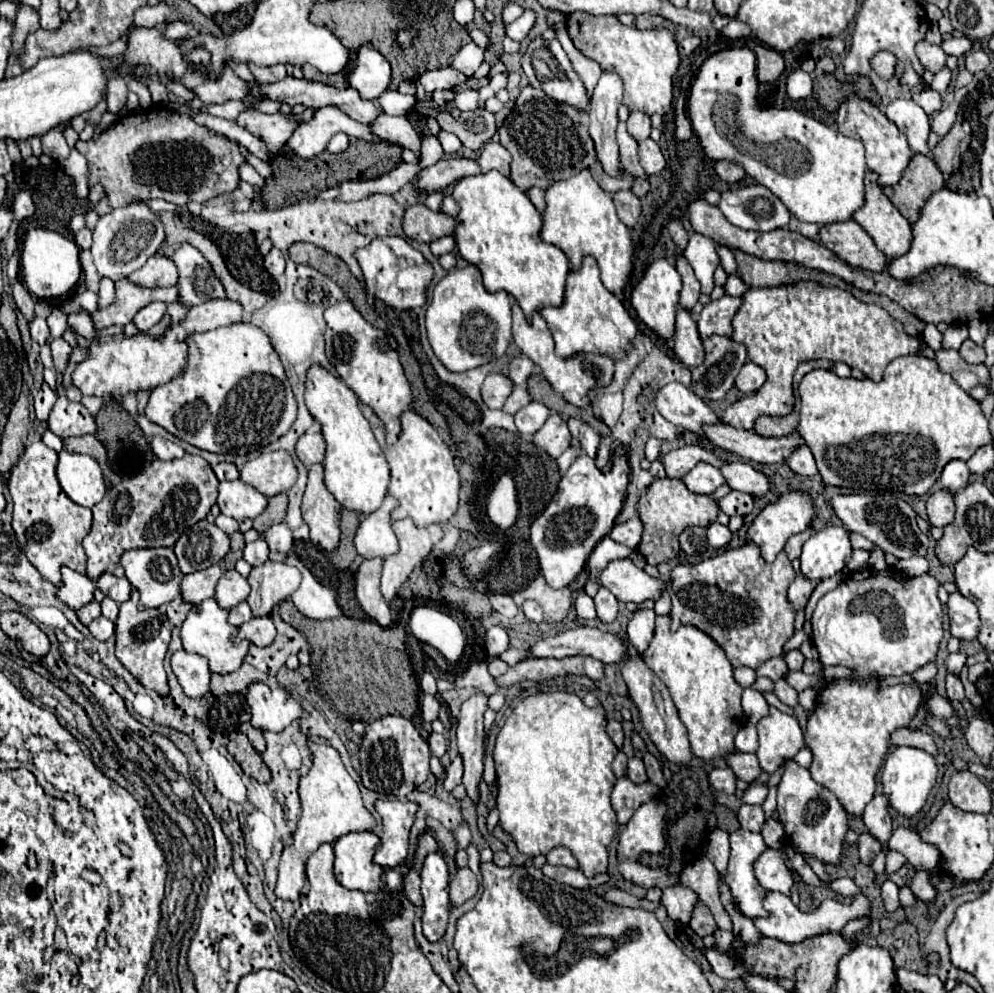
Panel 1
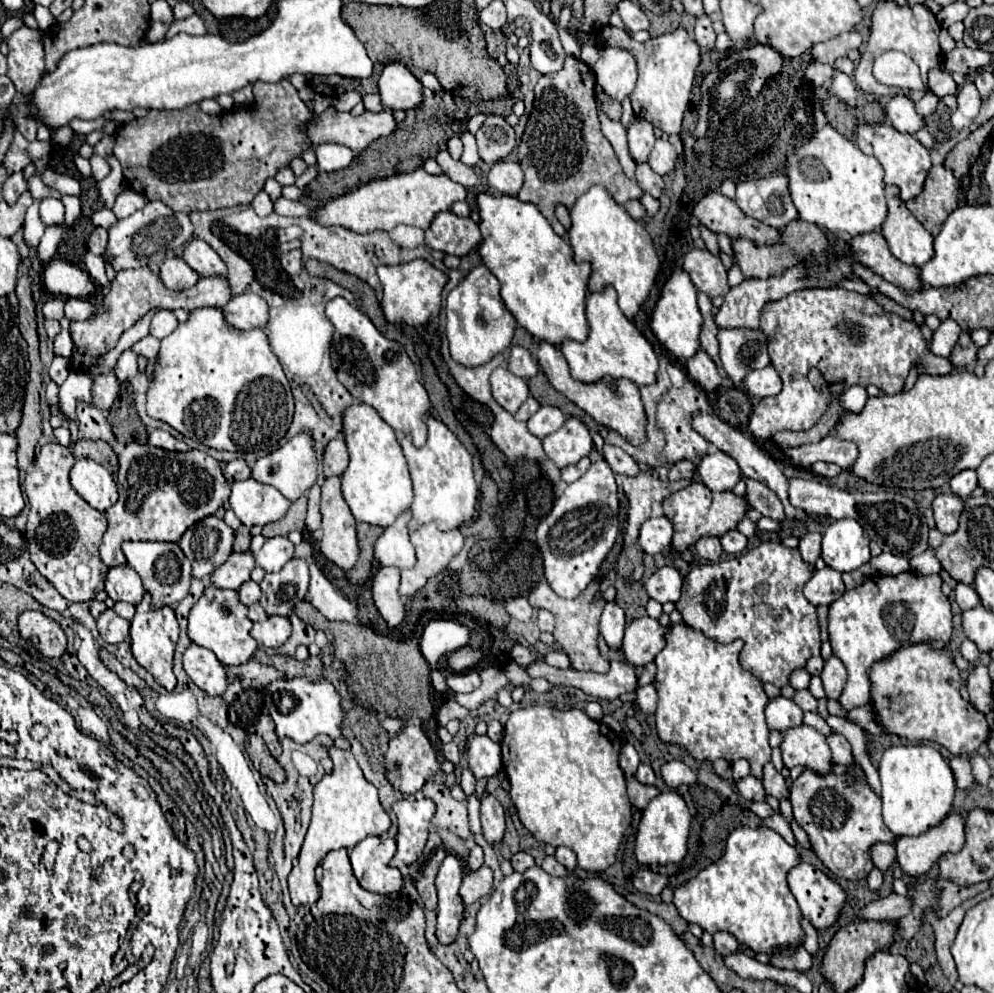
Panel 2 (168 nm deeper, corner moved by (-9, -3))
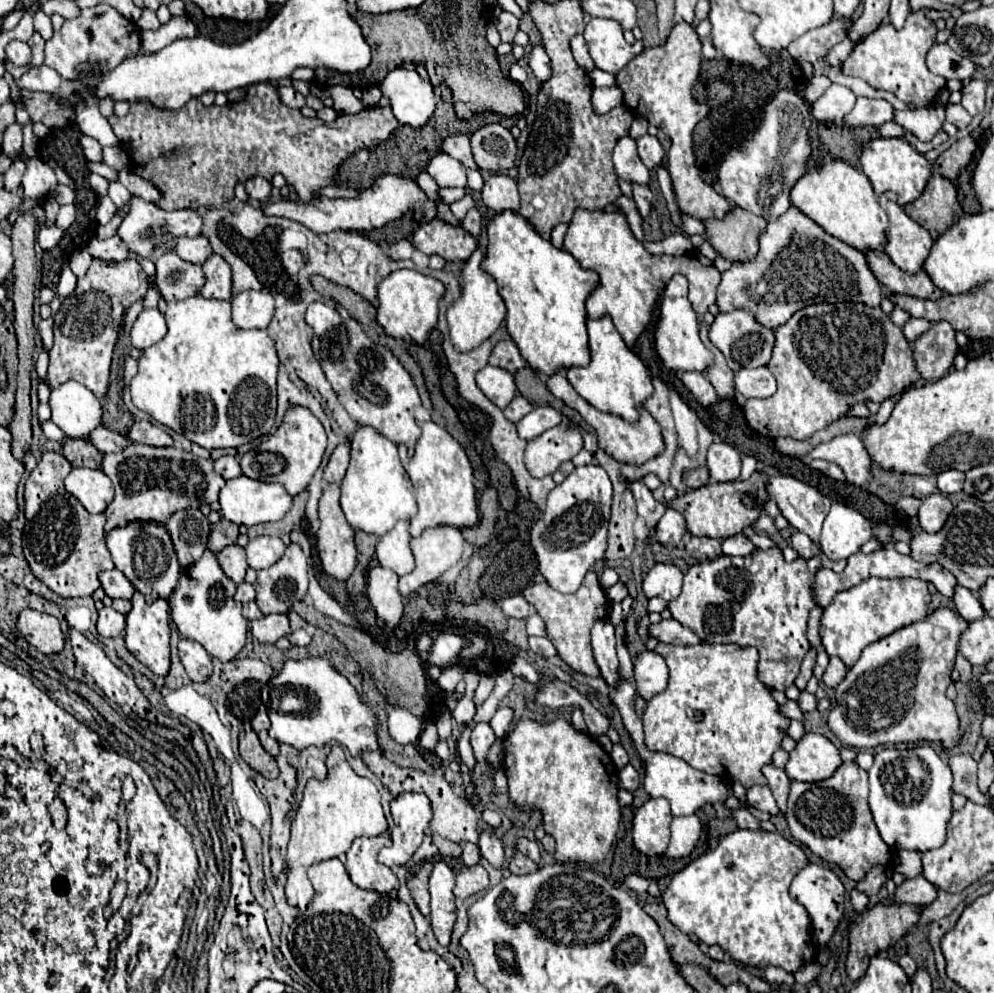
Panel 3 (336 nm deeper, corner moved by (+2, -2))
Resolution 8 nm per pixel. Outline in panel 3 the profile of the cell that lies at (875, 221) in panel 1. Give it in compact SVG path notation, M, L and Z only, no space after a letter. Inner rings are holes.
M884 192L878 196L878 204L888 214L888 232L884 252L890 260L904 272L918 272L932 248L930 234L918 226L906 212L896 204L894 192Z

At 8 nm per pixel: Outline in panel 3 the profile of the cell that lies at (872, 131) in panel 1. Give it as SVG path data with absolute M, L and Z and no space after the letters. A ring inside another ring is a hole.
M874 138L870 142L864 144L862 154L860 154L860 166L864 170L864 174L870 178L874 192L882 194L886 190L892 190L898 194L898 204L904 206L912 200L916 200L928 178L930 178L930 170L926 166L926 158L916 152L904 138Z

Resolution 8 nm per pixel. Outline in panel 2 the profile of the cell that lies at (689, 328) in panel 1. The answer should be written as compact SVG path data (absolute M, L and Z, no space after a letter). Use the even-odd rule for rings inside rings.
M703 349L695 357L691 357L685 363L685 367L687 367L687 375L697 385L701 385L701 389L705 389L705 391L715 391L723 383L723 377L721 377L717 365Z

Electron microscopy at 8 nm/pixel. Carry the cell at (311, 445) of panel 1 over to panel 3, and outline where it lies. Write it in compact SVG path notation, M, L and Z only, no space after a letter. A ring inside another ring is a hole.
M342 442L334 448L334 452L328 458L328 464L324 468L324 480L326 482L340 482L344 478L344 472L348 468L348 460L350 460L350 444Z

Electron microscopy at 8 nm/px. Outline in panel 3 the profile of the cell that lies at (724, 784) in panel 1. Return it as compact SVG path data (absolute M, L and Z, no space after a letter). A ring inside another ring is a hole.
M754 784L754 788L748 788L746 790L746 800L750 806L758 808L758 810L766 810L770 812L772 816L778 814L778 808L776 808L776 802L772 798L772 792L768 786L758 786Z

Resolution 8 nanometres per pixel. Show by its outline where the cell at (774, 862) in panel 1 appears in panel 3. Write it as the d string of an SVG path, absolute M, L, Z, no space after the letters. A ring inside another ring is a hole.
M808 864L794 876L794 880L790 884L790 896L806 908L806 912L810 916L810 932L814 936L814 942L818 946L824 946L830 940L830 936L832 936L834 928L838 926L842 912L844 912L844 886L838 880L838 876L824 866Z

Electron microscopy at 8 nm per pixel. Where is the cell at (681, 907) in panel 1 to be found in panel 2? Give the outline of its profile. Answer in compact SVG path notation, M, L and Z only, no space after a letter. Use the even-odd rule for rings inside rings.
M737 827L727 837L725 855L717 861L699 871L693 879L689 879L685 885L675 889L673 903L679 911L679 915L691 923L699 925L703 931L709 931L711 935L715 931L731 933L743 947L747 947L753 953L765 953L773 955L775 949L781 949L785 945L803 945L805 931L801 927L801 909L787 885L787 873L801 863L801 857L795 847L791 847L779 833L767 827Z

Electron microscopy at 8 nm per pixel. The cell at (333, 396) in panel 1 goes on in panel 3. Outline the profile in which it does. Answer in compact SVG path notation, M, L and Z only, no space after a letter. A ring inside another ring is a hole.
M358 426L350 436L350 466L340 484L340 506L352 528L384 536L398 520L410 520L416 514L416 498L410 476L400 464L398 448L370 426Z

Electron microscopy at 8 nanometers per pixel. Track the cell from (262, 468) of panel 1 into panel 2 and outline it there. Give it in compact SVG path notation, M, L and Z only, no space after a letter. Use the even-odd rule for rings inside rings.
M309 431L297 433L293 439L289 439L283 447L269 453L267 457L261 457L255 461L251 475L267 485L277 487L289 501L297 501L301 495L305 495L317 481L317 451L315 451L315 439Z

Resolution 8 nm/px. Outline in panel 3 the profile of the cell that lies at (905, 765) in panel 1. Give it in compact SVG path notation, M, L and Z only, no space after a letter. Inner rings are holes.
M916 746L910 750L898 750L898 748L884 748L874 756L874 764L868 770L868 780L870 780L870 810L874 816L874 822L878 826L878 832L882 836L882 840L892 848L892 850L932 850L944 844L946 840L946 824L952 816L952 804L950 804L950 796L952 796L952 772L948 768L946 762L940 760L940 756L930 748L930 746ZM902 756L916 756L920 758L920 762L926 768L926 778L922 782L922 798L914 798L910 804L898 802L892 794L888 794L884 790L884 784L880 780L880 774L884 770L886 764L894 762L894 758L902 758Z

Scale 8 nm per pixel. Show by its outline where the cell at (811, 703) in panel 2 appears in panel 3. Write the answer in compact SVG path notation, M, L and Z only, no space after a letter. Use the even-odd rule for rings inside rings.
M802 690L800 692L800 696L798 696L798 706L802 708L802 712L812 712L812 710L816 710L816 698L814 698L814 694L810 694L810 692L806 692L806 690Z

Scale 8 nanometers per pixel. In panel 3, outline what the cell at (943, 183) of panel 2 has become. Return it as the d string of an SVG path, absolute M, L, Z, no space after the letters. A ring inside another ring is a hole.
M932 174L922 196L906 204L904 212L936 240L954 220L958 220L962 208L956 198L954 184L940 174Z

